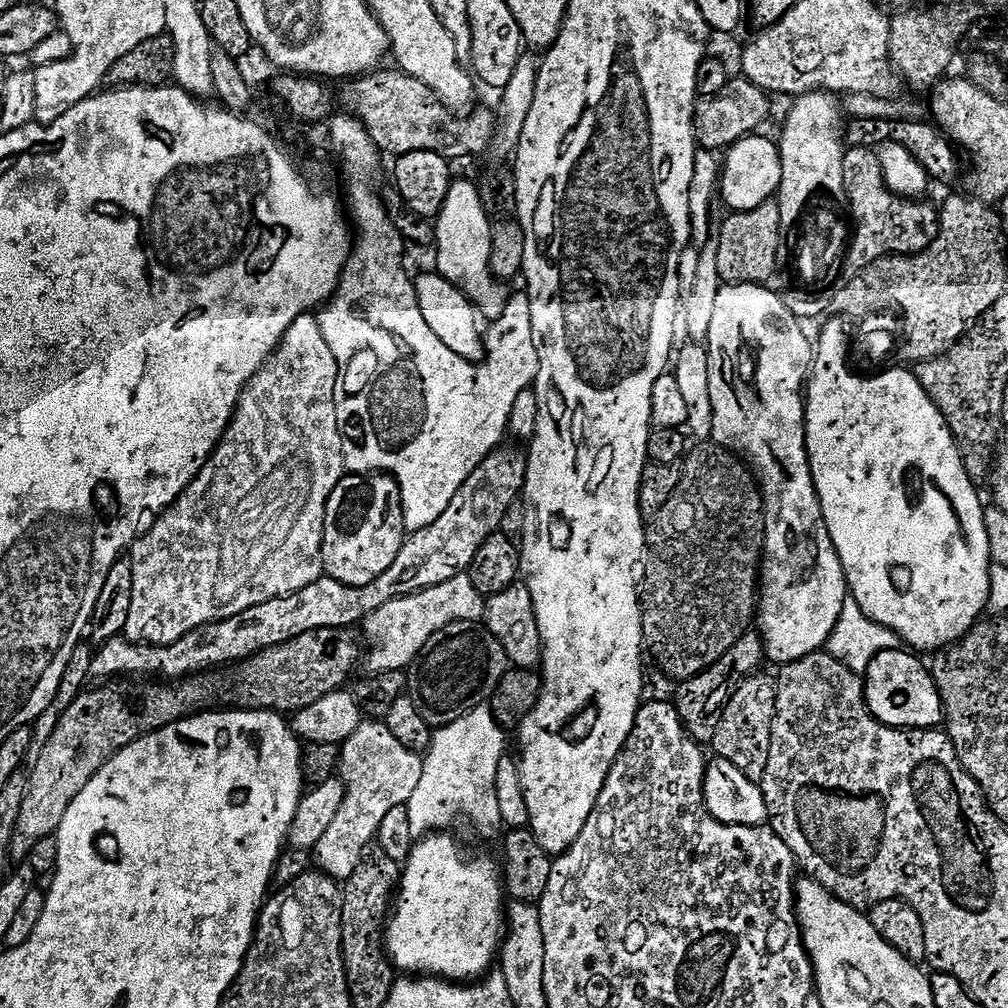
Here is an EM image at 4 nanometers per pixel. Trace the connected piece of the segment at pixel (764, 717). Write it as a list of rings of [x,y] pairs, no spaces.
[[[753,674],[737,686],[724,707],[714,738],[710,741],[710,748],[717,757],[734,762],[734,766],[738,766],[746,778],[757,782],[763,781],[766,774],[772,723],[776,717],[776,680],[760,675]]]

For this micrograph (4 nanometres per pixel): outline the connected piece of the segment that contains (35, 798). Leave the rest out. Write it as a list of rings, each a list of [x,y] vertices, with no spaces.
[[[96,688],[93,692],[84,690],[80,693],[62,714],[57,729],[42,750],[38,766],[30,769],[26,798],[22,802],[22,810],[18,810],[18,822],[12,835],[10,856],[13,861],[27,861],[28,855],[47,836],[48,839],[55,837],[62,818],[66,818],[70,802],[82,794],[82,786],[86,786],[86,782],[98,774],[101,766],[115,752],[120,752],[140,737],[141,729],[136,729],[139,724],[139,718],[128,712],[128,704],[122,693],[112,688]]]

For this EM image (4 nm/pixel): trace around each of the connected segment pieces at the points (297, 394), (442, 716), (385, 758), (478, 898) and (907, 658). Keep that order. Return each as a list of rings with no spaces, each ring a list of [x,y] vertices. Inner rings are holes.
[[[305,314],[290,326],[290,330],[286,330],[286,334],[282,338],[280,345],[276,347],[276,351],[266,361],[263,366],[258,370],[258,374],[254,374],[254,378],[248,381],[248,385],[242,390],[240,395],[240,401],[236,407],[236,413],[232,416],[230,426],[226,430],[226,434],[220,439],[220,445],[216,447],[215,452],[206,462],[206,466],[202,466],[202,470],[194,478],[194,482],[190,482],[190,486],[184,493],[182,493],[177,500],[165,510],[160,513],[155,520],[152,521],[150,527],[137,539],[136,543],[132,545],[130,549],[130,559],[133,564],[133,602],[130,604],[129,618],[126,619],[123,635],[127,637],[131,643],[134,644],[150,644],[150,645],[166,645],[174,644],[178,642],[186,634],[190,634],[192,630],[198,630],[204,624],[212,624],[220,620],[228,620],[231,616],[242,614],[244,611],[249,611],[254,607],[258,607],[262,604],[270,603],[274,599],[280,597],[286,597],[291,595],[292,592],[302,590],[303,587],[310,586],[311,583],[319,579],[322,576],[322,561],[320,555],[324,549],[324,519],[326,518],[326,506],[328,505],[328,499],[330,494],[334,490],[334,486],[338,486],[338,482],[343,480],[346,475],[346,469],[344,466],[344,455],[342,454],[342,442],[344,439],[340,437],[340,427],[338,426],[338,410],[336,409],[336,389],[338,387],[338,381],[342,375],[341,361],[336,361],[336,352],[331,348],[329,337],[322,334],[320,329],[319,319],[315,315]]]
[[[458,621],[438,630],[426,642],[426,646],[422,648],[411,667],[407,669],[406,692],[411,696],[414,706],[418,706],[418,714],[422,714],[429,728],[437,730],[454,723],[456,719],[462,718],[479,704],[485,703],[508,671],[510,671],[508,654],[498,637],[488,632],[483,623]]]
[[[384,722],[360,723],[358,730],[344,740],[339,752],[338,776],[344,782],[344,801],[334,822],[330,822],[330,830],[316,843],[314,855],[320,863],[319,871],[337,882],[345,882],[365,859],[370,848],[368,843],[377,839],[386,814],[395,807],[407,805],[422,778],[424,762],[421,753],[402,746]],[[414,760],[419,761],[414,764]]]
[[[428,834],[413,843],[407,860],[402,864],[398,891],[394,896],[394,907],[387,918],[382,943],[393,969],[400,971],[401,968],[404,974],[427,974],[429,977],[443,978],[449,982],[476,982],[493,967],[492,959],[495,961],[501,951],[502,933],[506,928],[506,892],[502,887],[502,868],[497,861],[495,864],[488,856],[467,856],[463,846],[454,837],[448,835],[452,834]]]
[[[907,649],[882,651],[863,673],[864,700],[872,716],[886,728],[935,729],[943,723],[943,700],[935,677]]]

